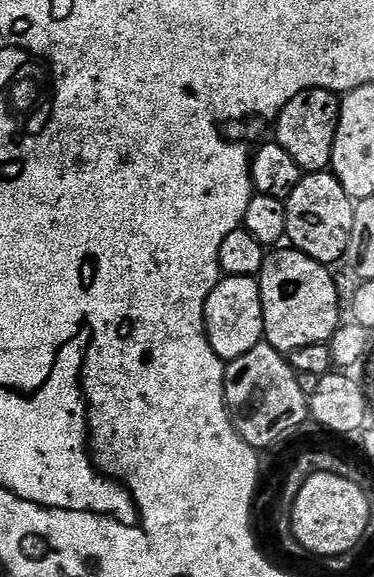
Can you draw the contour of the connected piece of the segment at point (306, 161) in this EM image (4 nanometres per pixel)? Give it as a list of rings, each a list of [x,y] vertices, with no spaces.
[[[308,89],[299,95],[295,95],[295,99],[291,99],[285,104],[283,111],[276,119],[276,144],[281,145],[283,151],[287,151],[287,155],[291,155],[291,159],[295,159],[295,163],[299,163],[299,167],[305,173],[326,172],[331,166],[331,147],[335,147],[335,131],[339,123],[340,110],[341,97],[333,93],[330,89]]]

